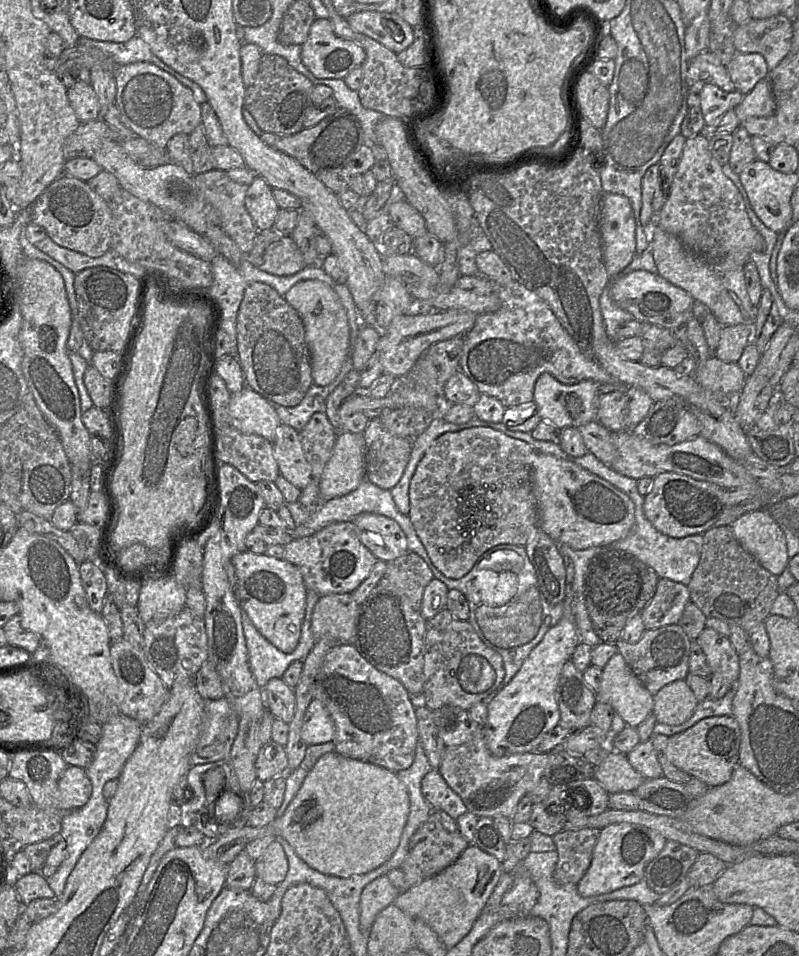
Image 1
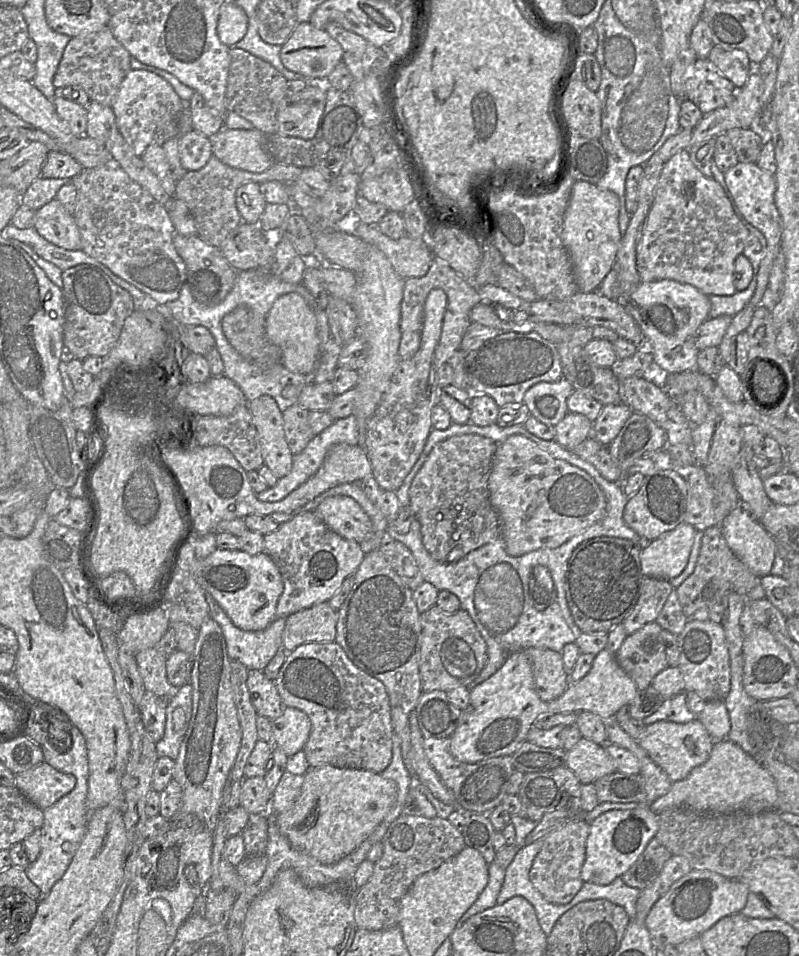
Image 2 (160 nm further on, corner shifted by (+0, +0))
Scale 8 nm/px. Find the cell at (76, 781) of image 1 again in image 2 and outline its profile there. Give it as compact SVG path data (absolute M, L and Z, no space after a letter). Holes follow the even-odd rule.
M46 762L15 775L15 787L42 810L70 793L75 785L72 774L58 771Z

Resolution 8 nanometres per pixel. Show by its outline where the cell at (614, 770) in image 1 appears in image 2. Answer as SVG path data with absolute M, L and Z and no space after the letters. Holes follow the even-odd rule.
M581 738L566 752L568 767L582 784L593 784L596 780L616 771L604 745Z

